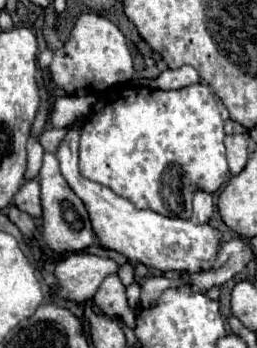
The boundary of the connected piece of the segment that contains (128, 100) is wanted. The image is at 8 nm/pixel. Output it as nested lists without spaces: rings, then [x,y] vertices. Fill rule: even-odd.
[[[196,83],[178,91],[160,91],[160,89],[150,89],[150,87],[122,87],[122,89],[110,89],[104,91],[102,95],[98,95],[98,101],[94,103],[90,115],[86,117],[84,125],[82,125],[82,135],[80,135],[80,173],[90,179],[96,181],[104,187],[110,187],[116,195],[128,199],[134,203],[134,207],[138,209],[152,209],[156,213],[162,213],[166,217],[182,217],[182,219],[190,219],[192,217],[192,197],[198,189],[204,189],[208,193],[214,193],[216,189],[220,189],[220,185],[226,181],[228,177],[228,163],[226,163],[226,147],[224,147],[224,123],[214,99],[214,93],[210,91],[208,85],[204,83]]]

